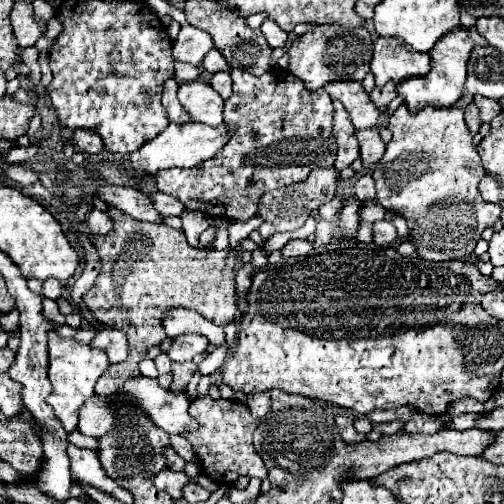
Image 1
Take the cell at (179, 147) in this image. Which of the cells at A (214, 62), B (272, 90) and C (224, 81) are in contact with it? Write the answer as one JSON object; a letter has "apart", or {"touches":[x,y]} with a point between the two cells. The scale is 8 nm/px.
{"A":"apart","B":{"touches":[206,159]},"C":"apart"}

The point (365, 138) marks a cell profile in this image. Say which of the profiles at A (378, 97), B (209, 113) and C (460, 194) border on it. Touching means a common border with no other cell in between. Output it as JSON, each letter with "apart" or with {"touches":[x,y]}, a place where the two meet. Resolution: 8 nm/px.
{"A":"apart","B":"apart","C":{"touches":[380,159]}}

